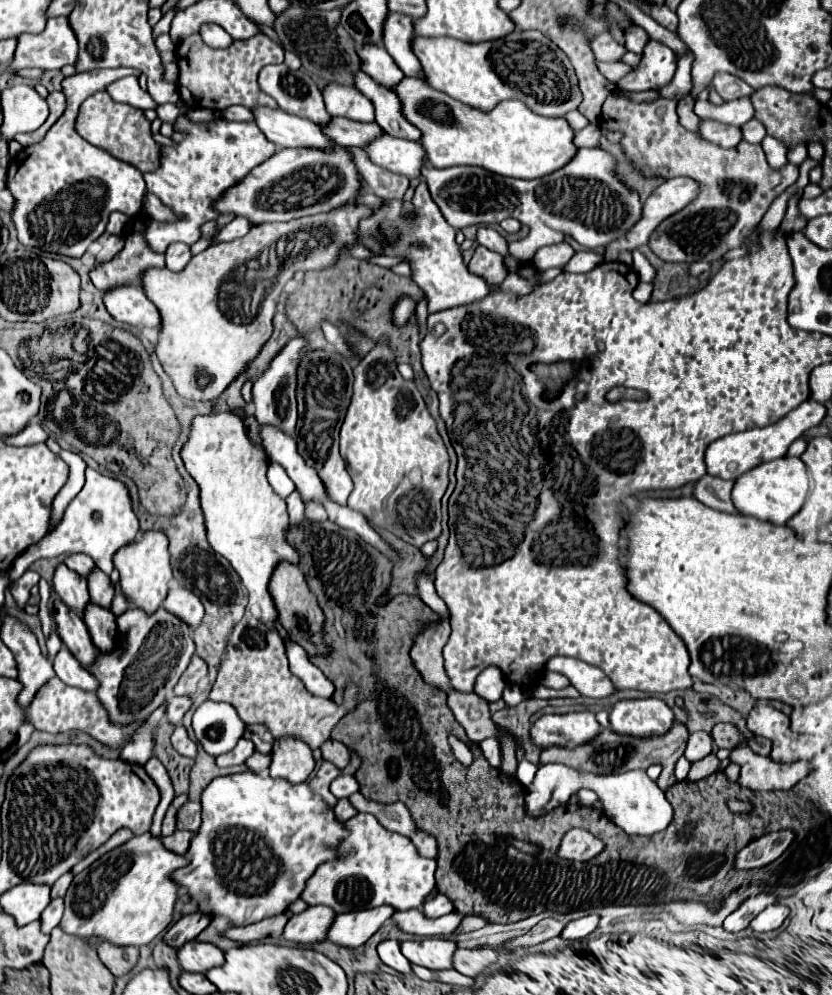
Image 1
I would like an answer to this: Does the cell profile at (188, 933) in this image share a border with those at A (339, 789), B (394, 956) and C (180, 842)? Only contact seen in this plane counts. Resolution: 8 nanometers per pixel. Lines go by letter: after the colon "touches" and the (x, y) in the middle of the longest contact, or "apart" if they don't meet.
A: apart
B: apart
C: apart

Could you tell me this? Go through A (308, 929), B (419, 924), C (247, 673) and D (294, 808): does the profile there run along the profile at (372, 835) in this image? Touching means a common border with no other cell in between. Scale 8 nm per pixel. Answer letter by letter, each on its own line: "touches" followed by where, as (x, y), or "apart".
A: touches (324, 905)
B: touches (408, 909)
C: apart
D: touches (328, 861)

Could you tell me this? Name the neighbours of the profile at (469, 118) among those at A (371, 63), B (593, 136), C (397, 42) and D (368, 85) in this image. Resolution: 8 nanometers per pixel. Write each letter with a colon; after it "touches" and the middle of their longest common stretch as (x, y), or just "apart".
A: touches (397, 82)
B: touches (573, 142)
C: touches (413, 76)
D: touches (403, 114)

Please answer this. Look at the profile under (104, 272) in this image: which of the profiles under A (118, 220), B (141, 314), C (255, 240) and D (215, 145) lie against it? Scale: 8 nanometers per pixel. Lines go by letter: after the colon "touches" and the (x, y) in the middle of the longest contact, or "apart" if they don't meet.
A: touches (125, 225)
B: touches (121, 285)
C: touches (146, 269)
D: touches (152, 248)

